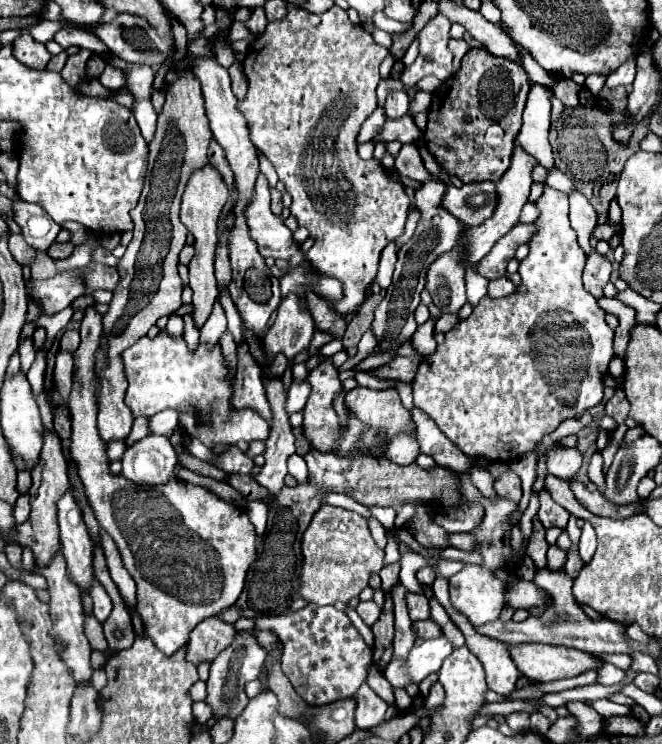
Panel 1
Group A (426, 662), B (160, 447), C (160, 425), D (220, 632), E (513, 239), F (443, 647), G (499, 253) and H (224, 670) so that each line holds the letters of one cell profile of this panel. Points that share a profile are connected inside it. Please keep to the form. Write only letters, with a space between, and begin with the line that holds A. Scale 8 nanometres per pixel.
A F
B
C
D
E G
H

